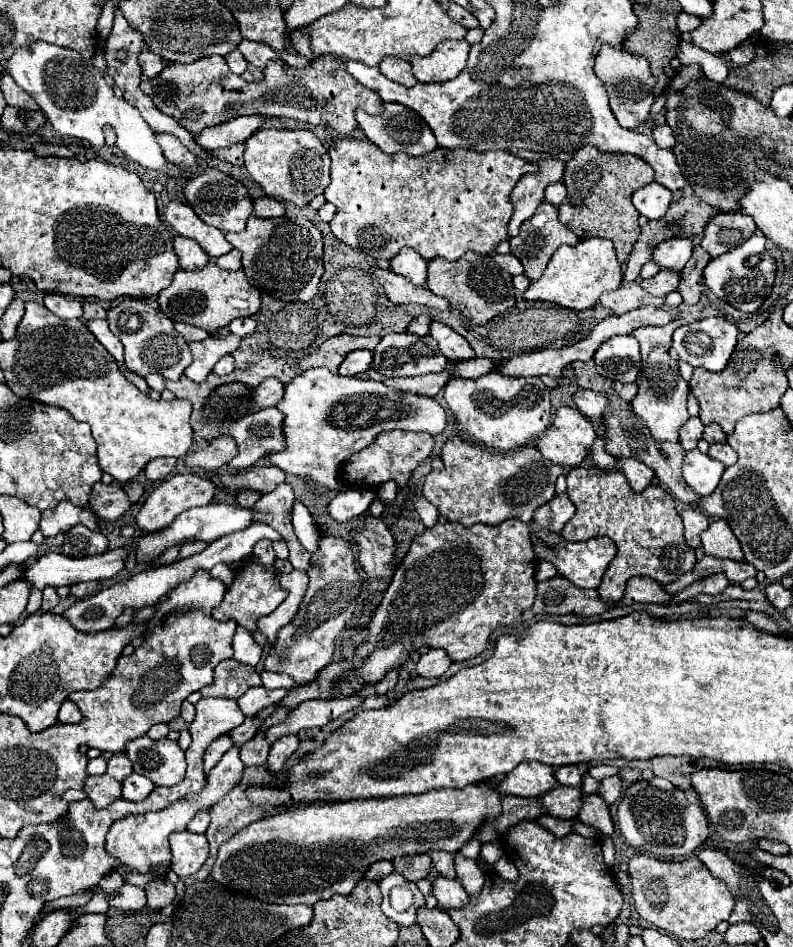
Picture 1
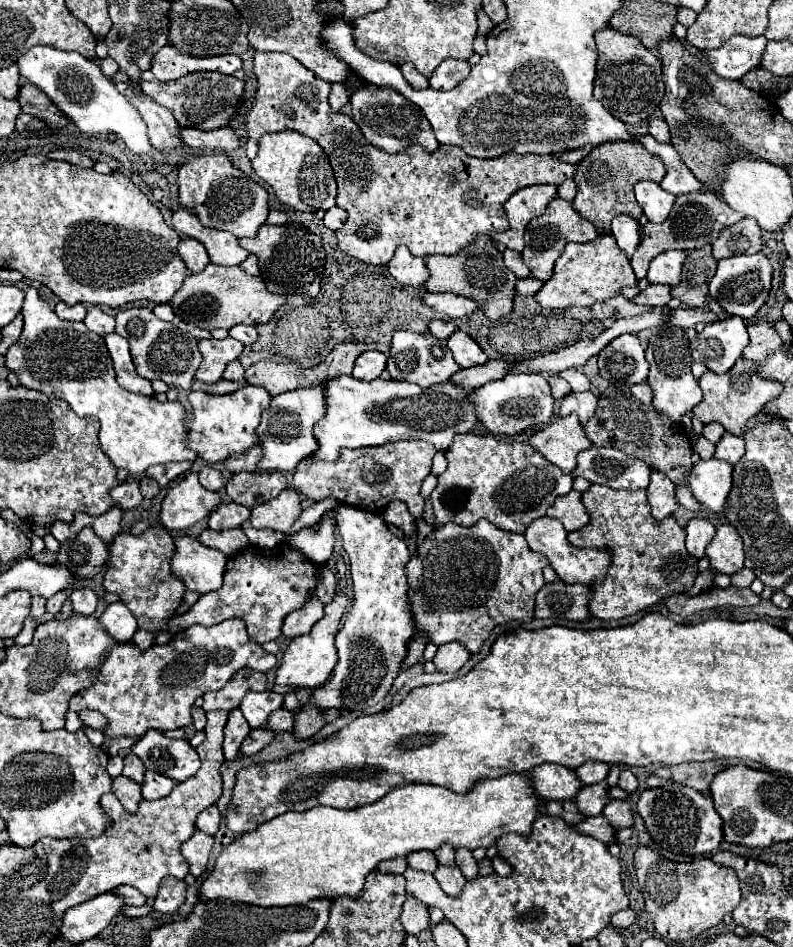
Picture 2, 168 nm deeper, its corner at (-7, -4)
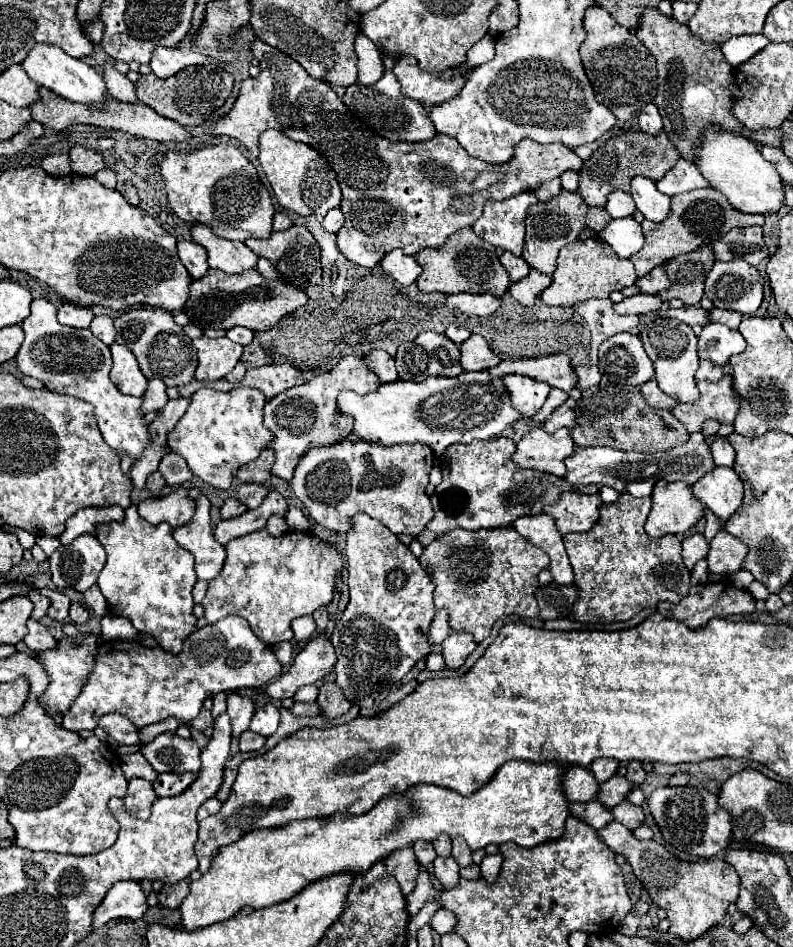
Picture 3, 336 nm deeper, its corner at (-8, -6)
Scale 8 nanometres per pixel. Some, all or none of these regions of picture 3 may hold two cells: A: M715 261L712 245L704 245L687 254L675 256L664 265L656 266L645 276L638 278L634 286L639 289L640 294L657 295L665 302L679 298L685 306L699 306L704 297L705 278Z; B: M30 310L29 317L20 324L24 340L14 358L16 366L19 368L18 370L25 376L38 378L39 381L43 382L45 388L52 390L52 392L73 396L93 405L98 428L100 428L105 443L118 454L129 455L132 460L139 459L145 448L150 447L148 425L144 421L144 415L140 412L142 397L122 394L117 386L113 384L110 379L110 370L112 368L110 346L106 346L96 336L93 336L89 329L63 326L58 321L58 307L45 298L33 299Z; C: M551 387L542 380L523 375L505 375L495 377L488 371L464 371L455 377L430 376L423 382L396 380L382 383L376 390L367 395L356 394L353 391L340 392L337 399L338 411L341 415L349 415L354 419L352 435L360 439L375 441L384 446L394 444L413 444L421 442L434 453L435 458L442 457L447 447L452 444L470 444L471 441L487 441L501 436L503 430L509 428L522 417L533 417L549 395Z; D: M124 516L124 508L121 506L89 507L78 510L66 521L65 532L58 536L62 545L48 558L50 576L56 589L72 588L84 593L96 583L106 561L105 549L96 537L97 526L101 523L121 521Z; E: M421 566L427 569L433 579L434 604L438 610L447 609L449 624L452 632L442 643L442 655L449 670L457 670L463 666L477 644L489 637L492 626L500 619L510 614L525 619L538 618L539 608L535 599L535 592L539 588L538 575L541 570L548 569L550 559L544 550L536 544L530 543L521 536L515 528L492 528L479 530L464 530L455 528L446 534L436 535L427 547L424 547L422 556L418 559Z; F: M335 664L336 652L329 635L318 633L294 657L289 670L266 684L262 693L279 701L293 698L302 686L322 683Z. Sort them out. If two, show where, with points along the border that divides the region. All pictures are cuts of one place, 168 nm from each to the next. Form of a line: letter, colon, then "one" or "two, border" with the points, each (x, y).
A: two, border (664, 265), (669, 285), (655, 294)
B: one
C: two, border (502, 377), (501, 381), (509, 393), (512, 405), (522, 416)
D: two, border (95, 536), (83, 533), (62, 545)
E: two, border (452, 631), (467, 631), (478, 642)
F: one

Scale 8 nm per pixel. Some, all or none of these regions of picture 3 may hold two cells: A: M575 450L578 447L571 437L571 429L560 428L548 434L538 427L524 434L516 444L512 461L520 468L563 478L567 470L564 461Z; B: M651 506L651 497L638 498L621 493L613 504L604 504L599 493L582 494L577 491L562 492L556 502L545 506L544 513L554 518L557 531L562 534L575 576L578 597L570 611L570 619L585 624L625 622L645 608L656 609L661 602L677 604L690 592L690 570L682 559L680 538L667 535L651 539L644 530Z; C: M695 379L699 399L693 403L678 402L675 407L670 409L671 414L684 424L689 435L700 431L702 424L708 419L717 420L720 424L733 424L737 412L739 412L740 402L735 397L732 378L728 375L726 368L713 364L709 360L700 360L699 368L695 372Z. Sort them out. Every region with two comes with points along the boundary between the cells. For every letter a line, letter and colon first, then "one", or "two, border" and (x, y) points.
A: one
B: two, border (603, 502), (600, 505), (596, 522), (587, 531), (570, 532), (562, 536)
C: two, border (726, 371), (716, 381), (705, 379), (696, 381)

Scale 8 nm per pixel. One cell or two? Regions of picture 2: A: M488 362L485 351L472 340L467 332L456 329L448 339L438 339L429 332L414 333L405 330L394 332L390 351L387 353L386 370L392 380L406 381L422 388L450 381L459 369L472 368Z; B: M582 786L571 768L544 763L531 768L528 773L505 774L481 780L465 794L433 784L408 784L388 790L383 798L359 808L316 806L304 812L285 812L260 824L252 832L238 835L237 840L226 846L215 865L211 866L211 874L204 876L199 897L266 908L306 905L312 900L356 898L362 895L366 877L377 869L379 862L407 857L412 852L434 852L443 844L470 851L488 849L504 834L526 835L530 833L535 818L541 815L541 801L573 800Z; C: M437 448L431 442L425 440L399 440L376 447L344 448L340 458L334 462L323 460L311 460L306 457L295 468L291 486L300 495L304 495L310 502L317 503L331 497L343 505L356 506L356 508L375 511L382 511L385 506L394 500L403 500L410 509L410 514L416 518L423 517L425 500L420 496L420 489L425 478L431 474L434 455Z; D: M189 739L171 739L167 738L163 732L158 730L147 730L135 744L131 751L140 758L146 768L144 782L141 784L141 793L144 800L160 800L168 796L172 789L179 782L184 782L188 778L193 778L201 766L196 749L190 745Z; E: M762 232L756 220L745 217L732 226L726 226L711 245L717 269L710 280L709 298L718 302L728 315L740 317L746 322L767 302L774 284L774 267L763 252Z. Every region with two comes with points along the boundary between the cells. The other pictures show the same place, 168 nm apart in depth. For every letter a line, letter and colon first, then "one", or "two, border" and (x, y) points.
A: two, border (447, 339), (446, 345), (459, 368)
B: two, border (527, 773), (534, 793), (541, 800)
C: one
D: two, border (147, 771), (154, 770), (162, 773), (173, 779), (176, 783)
E: two, border (762, 251), (758, 250), (748, 254), (738, 253), (727, 258), (720, 258), (717, 261)

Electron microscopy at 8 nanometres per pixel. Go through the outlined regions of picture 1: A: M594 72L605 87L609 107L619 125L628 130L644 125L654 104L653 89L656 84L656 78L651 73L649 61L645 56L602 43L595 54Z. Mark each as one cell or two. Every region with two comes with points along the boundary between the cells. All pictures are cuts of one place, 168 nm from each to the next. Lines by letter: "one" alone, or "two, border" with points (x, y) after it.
A: one

